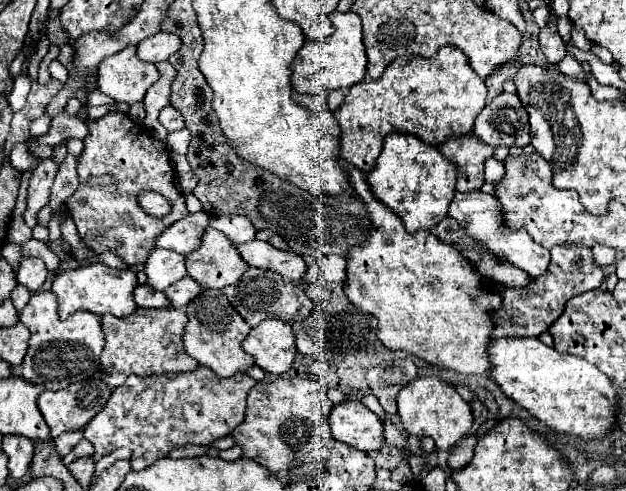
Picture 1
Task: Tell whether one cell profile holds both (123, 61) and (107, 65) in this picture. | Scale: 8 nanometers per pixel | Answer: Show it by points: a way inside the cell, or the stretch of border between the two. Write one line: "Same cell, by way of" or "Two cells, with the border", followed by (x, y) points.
Same cell, by way of (114, 62)

